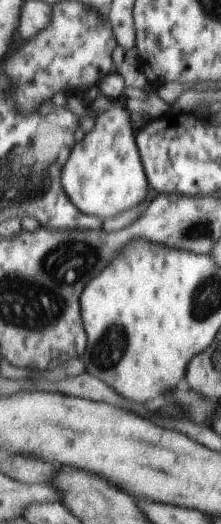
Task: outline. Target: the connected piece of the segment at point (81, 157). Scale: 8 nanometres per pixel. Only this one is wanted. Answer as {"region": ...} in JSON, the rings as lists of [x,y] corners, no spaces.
{"region":[[[117,101],[102,114],[95,115],[94,128],[71,151],[62,170],[62,186],[71,203],[83,214],[106,220],[137,207],[149,195],[149,180],[135,145],[129,113]]]}

